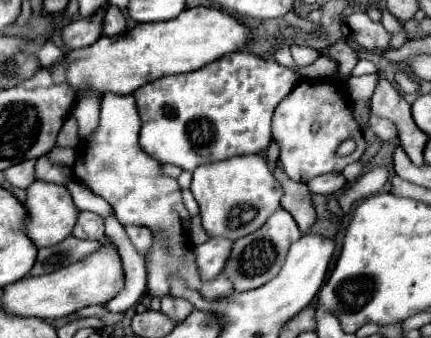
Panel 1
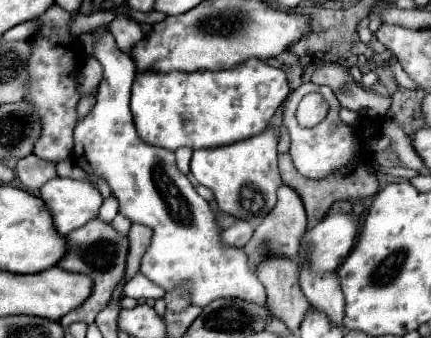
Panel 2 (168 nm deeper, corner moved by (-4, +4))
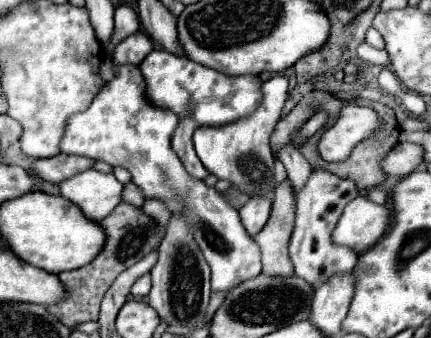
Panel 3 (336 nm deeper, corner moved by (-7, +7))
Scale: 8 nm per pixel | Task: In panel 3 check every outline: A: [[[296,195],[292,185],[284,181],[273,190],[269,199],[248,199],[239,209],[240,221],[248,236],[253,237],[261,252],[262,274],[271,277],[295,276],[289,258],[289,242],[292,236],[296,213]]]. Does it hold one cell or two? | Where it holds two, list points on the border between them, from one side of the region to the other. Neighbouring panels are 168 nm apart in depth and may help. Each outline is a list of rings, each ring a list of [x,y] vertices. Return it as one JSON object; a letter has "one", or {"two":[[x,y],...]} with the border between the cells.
{"A":{"two":[[270,198],[269,216],[255,237]]}}

